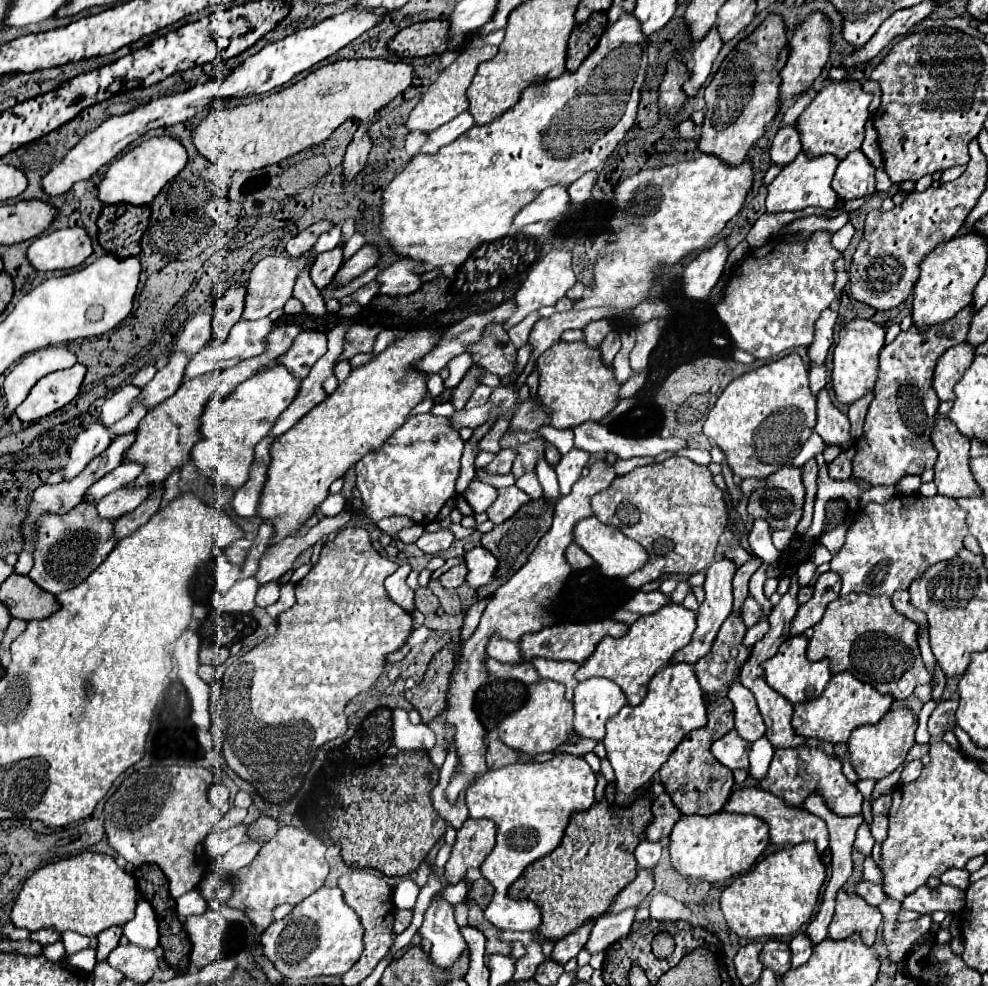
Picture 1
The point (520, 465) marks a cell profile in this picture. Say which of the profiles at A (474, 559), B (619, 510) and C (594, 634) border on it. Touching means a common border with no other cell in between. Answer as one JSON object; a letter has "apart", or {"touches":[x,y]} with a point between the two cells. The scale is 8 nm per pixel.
{"A":"apart","B":"apart","C":"apart"}

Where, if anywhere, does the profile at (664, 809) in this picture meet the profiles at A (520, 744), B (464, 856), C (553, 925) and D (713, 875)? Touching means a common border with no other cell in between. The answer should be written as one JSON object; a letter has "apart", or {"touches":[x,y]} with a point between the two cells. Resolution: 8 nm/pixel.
{"A":"apart","B":"apart","C":{"touches":[652,817]},"D":{"touches":[674,824]}}

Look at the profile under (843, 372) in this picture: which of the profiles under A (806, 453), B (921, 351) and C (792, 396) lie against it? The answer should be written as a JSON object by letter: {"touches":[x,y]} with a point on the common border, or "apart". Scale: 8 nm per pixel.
{"A":"apart","B":{"touches":[878,367]},"C":"apart"}

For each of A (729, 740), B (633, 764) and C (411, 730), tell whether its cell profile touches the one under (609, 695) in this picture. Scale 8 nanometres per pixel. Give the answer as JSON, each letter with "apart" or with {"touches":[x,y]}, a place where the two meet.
{"A":"apart","B":{"touches":[608,720]},"C":"apart"}

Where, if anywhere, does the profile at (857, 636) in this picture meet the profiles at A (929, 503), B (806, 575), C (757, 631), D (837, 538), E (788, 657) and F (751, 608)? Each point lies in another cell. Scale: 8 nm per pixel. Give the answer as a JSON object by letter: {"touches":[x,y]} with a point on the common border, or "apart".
{"A":{"touches":[865,594]},"B":"apart","C":"apart","D":"apart","E":{"touches":[818,660]},"F":"apart"}

